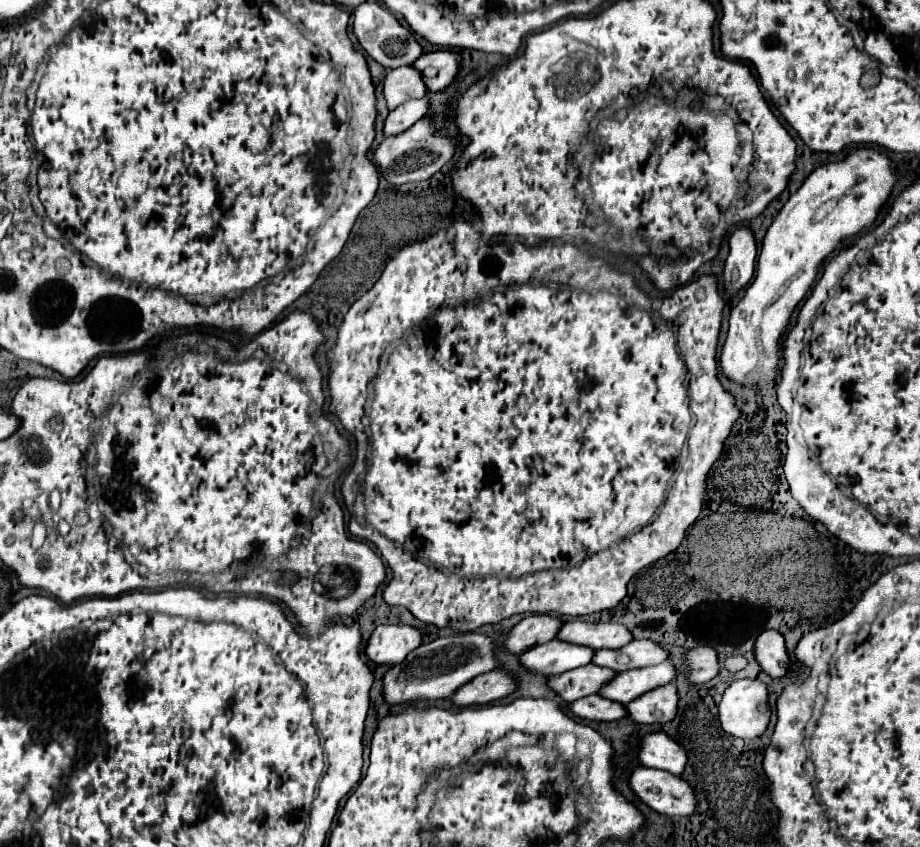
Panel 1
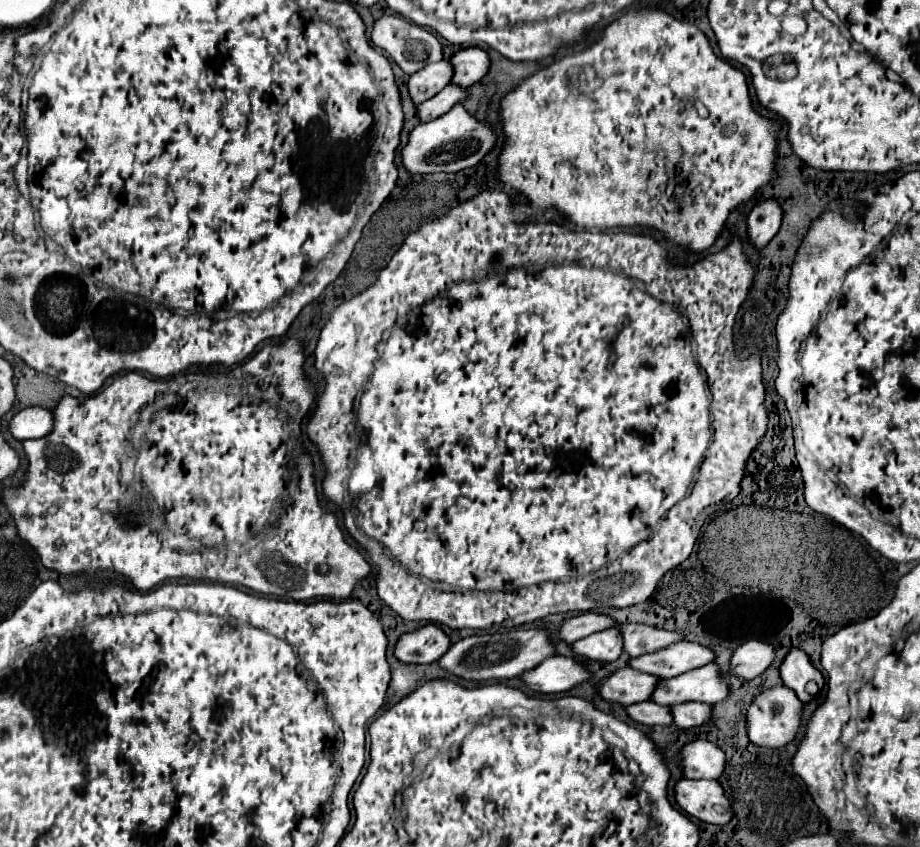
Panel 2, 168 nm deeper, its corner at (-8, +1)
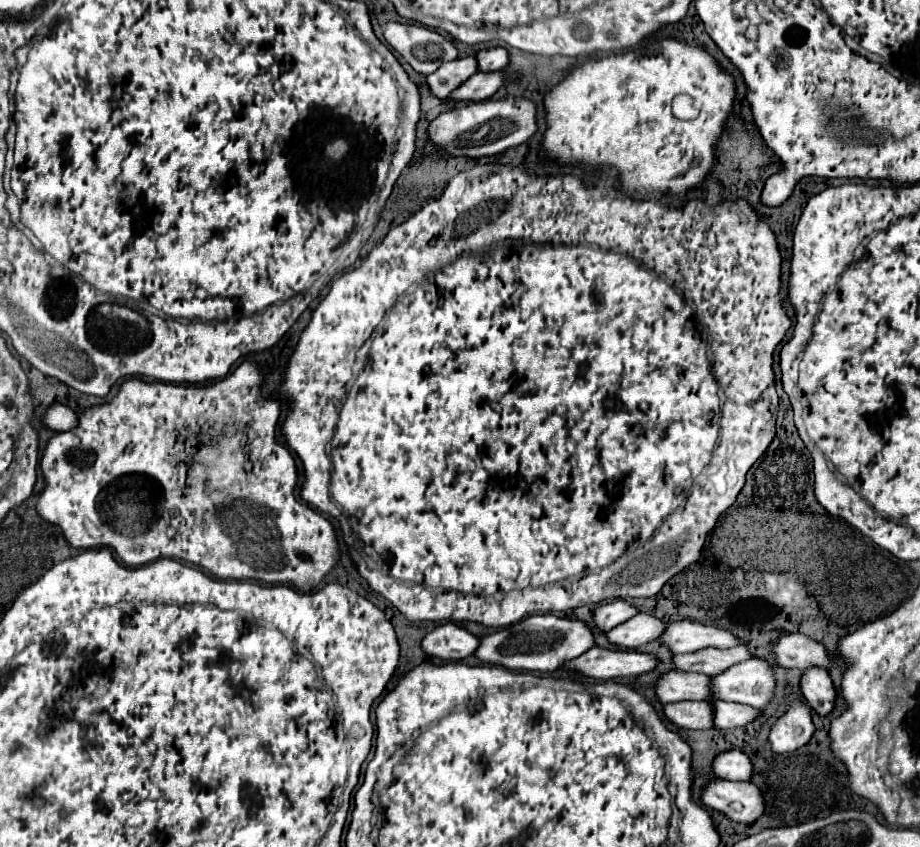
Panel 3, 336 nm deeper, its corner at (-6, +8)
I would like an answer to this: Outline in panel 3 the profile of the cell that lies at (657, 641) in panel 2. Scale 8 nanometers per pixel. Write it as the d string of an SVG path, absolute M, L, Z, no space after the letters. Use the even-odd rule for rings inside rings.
M695 621L669 623L669 631L665 631L661 641L669 645L673 653L695 653L707 647L731 649L743 645L743 641L737 639L731 631L715 625L701 625Z

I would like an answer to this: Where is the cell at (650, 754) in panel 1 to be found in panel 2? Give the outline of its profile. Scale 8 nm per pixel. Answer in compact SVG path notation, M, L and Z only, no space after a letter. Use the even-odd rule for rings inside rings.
M693 740L681 748L685 778L719 778L725 768L725 754L709 740Z

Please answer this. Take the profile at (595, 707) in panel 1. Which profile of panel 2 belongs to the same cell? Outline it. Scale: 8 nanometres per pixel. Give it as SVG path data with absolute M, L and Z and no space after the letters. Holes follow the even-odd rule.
M637 702L637 704L629 704L625 706L625 712L631 720L639 722L639 724L673 724L667 706L657 706L655 702Z

